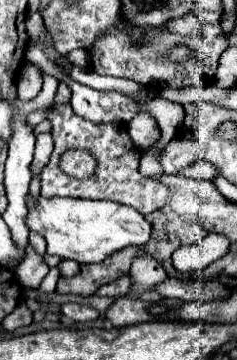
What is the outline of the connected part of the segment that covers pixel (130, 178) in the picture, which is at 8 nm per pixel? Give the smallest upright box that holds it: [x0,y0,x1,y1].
[41,104,169,214]

